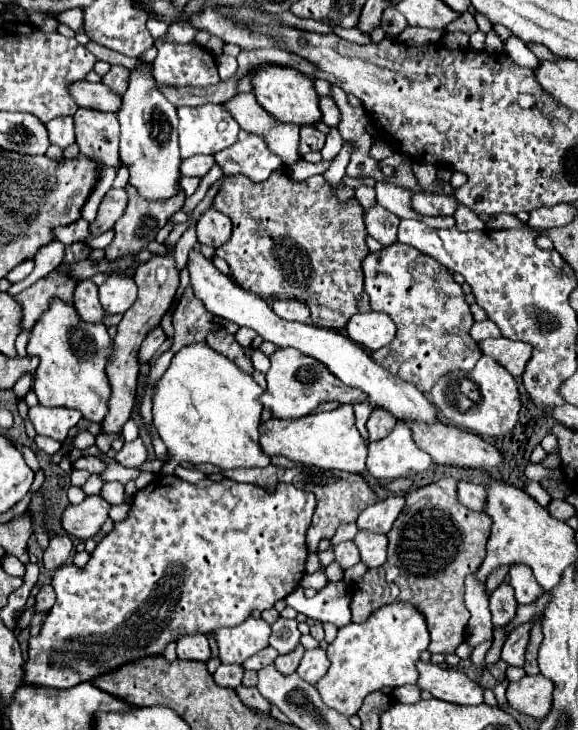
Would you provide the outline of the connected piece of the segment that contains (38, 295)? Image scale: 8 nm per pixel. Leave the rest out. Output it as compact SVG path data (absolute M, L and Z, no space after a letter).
M56 270L16 294L16 302L22 308L20 328L30 330L36 318L42 316L44 308L48 308L48 300L60 298L64 302L72 302L72 284L76 284L76 280L68 280L68 276L60 276L60 272Z

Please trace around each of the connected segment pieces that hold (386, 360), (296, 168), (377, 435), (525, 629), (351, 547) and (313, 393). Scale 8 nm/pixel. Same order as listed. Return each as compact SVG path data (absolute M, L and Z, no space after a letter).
M396 242L396 244L380 248L378 252L370 252L362 262L362 270L364 270L364 290L370 296L372 310L386 312L398 326L394 342L372 352L372 358L382 368L386 368L390 374L414 384L424 394L430 392L430 388L436 384L436 378L440 378L444 372L474 368L474 364L482 356L482 352L478 350L478 344L470 336L470 328L472 328L474 320L472 320L470 308L464 300L464 292L462 292L460 284L456 284L452 280L450 272L442 264L438 264L430 256L416 252L416 248L412 248L412 246Z
M300 160L300 164L292 164L286 168L286 172L290 174L290 178L294 180L306 180L314 174L322 174L326 168L330 166L330 162L318 162L318 164L312 164L312 162L306 162L306 160Z
M374 410L366 422L366 428L368 428L368 434L370 434L370 442L374 440L380 440L380 438L386 438L392 428L396 426L396 418L386 412L386 410Z
M532 616L530 622L518 626L504 642L502 646L502 654L500 658L508 664L508 666L518 666L522 668L524 666L524 652L526 652L526 644L530 640L530 630L534 626L534 622L540 620L540 616Z
M348 540L348 542L340 542L340 544L334 548L334 552L336 552L336 562L338 562L344 570L360 562L358 546L356 546L352 540Z
M278 348L270 356L270 362L272 362L272 366L266 372L268 388L260 396L260 400L262 400L262 404L266 408L270 408L274 412L276 418L300 418L300 416L306 416L314 408L318 408L320 404L330 402L330 400L336 400L340 404L356 404L356 402L364 402L368 398L368 396L364 396L364 392L340 384L340 380L336 380L336 376L332 376L328 372L328 368L324 368L324 364L320 364L314 358L304 356L298 350Z

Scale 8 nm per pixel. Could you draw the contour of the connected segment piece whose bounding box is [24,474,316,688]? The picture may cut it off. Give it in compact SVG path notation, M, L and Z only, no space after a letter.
M160 474L156 476L146 488L138 490L132 498L130 512L126 520L116 522L112 532L108 532L96 546L96 550L90 554L90 560L86 566L78 568L74 564L60 566L54 572L52 578L52 588L56 592L56 604L50 608L50 612L44 618L44 624L40 628L38 636L30 638L30 650L28 650L28 662L24 666L26 684L42 684L42 686L52 686L52 688L72 688L80 682L90 682L102 674L108 674L128 662L142 660L146 656L160 656L164 648L172 642L178 640L178 636L184 634L210 634L216 628L222 626L236 626L244 622L254 610L262 612L272 608L278 600L286 598L292 590L298 588L302 576L304 576L304 564L306 564L306 532L312 520L316 508L316 496L312 492L294 488L290 484L276 484L276 488L266 490L262 486L254 484L240 484L234 480L220 480L212 482L208 478L190 484L186 480L180 480L178 476L166 476Z

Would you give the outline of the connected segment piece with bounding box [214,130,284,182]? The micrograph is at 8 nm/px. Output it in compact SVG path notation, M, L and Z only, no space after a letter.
M244 130L232 146L214 154L214 162L222 168L224 176L242 174L252 182L264 182L272 172L284 168L284 162L270 152L260 136Z

